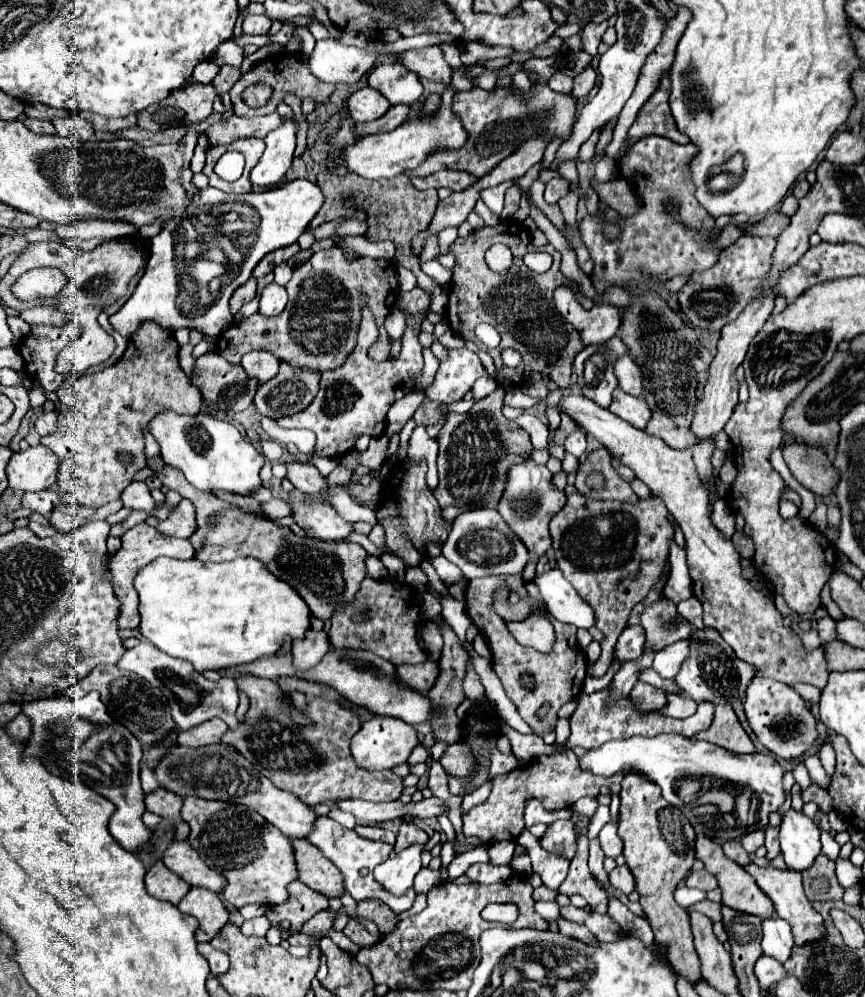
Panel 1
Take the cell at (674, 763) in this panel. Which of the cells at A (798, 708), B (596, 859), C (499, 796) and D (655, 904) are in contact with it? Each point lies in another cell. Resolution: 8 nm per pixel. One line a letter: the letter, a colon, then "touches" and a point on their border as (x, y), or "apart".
A: touches (775, 757)
B: apart
C: touches (595, 773)
D: touches (663, 797)

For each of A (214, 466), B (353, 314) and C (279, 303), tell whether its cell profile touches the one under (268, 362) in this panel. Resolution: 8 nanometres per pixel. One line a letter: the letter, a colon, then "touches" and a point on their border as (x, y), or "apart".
A: apart
B: touches (261, 349)
C: apart

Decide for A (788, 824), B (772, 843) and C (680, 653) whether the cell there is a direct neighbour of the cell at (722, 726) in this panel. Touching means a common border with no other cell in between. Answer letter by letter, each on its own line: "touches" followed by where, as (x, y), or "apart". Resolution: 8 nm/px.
A: apart
B: apart
C: apart

